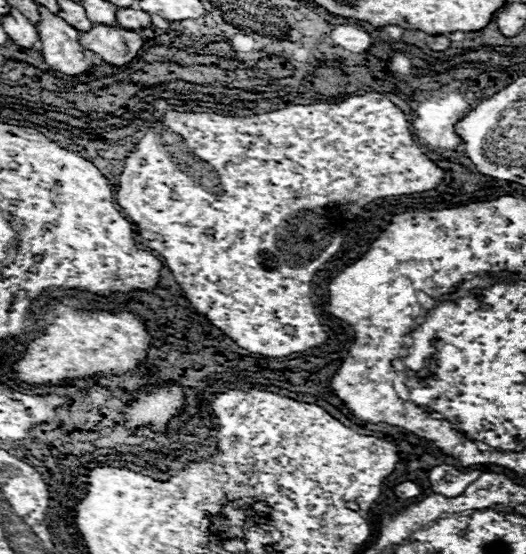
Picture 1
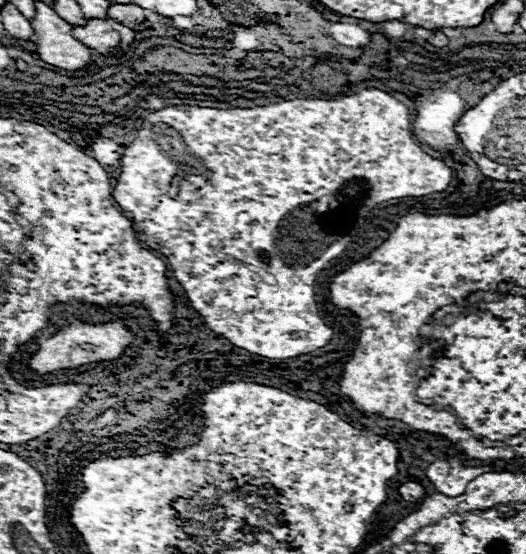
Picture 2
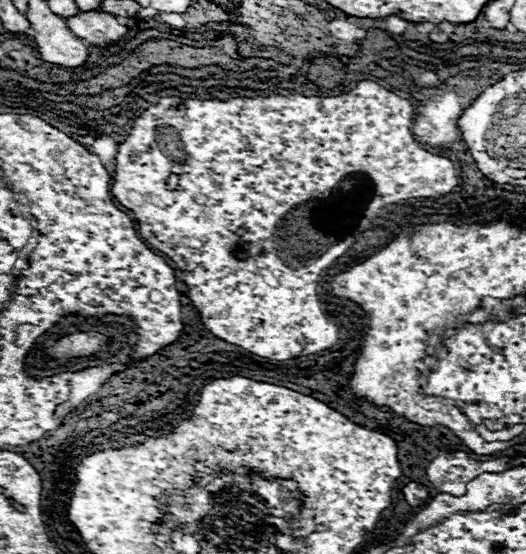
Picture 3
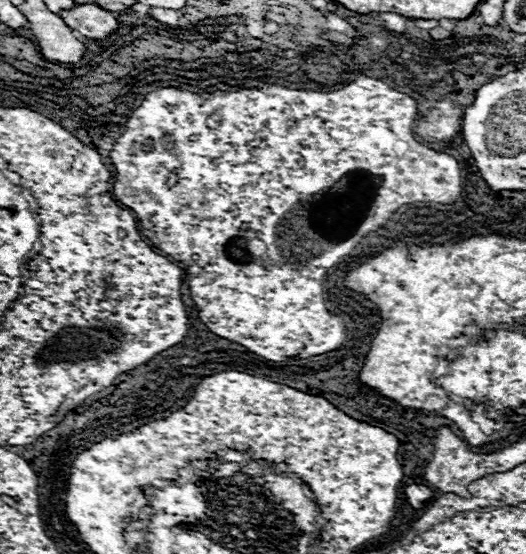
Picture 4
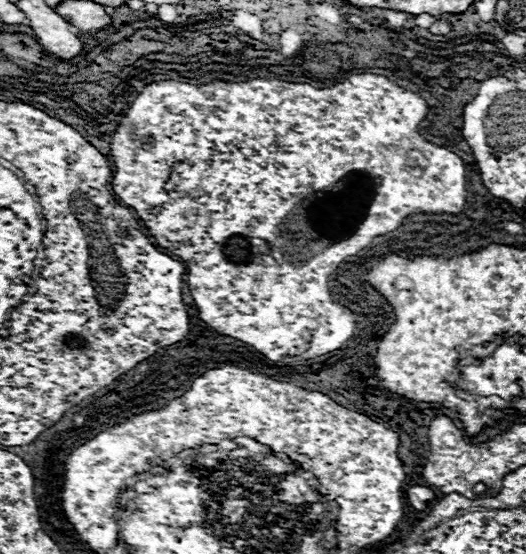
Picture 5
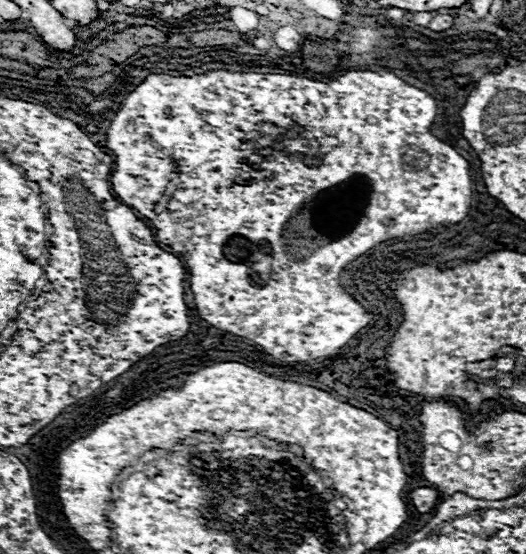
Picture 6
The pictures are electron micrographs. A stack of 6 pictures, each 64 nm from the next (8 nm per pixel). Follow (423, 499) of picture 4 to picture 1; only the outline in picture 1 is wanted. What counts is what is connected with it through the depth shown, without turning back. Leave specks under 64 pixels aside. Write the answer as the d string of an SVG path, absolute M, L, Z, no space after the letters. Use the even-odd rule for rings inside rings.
M402 482L402 484L394 486L394 494L398 498L416 498L416 496L420 496L420 486L414 482Z

